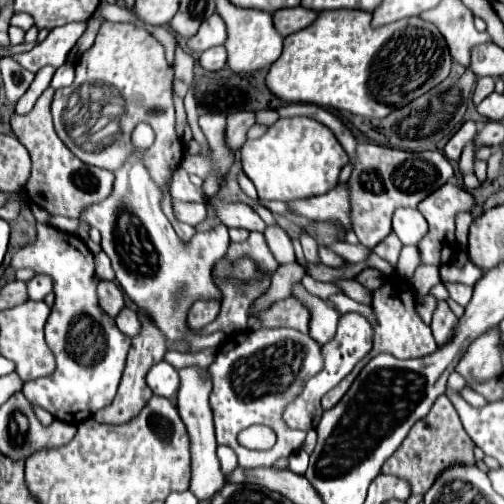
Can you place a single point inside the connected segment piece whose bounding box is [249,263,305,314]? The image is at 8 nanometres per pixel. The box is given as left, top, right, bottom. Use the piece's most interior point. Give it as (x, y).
(284, 278)

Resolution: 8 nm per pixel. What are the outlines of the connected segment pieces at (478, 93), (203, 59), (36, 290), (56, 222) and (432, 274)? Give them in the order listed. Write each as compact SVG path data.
M481 77L477 79L477 85L475 85L475 93L473 93L473 103L479 105L487 95L491 95L495 89L495 79L493 77Z
M211 47L207 51L201 53L199 57L199 65L207 71L219 71L225 67L225 61L227 61L227 51L225 47Z
M35 275L29 283L29 299L43 299L47 293L53 291L53 283L49 275Z
M52 216L50 224L60 231L75 234L79 227L79 219L71 219L63 216Z
M419 265L413 273L413 277L409 279L411 291L415 291L415 297L425 297L429 293L429 289L433 285L437 285L439 281L441 281L439 267L435 267L435 265Z

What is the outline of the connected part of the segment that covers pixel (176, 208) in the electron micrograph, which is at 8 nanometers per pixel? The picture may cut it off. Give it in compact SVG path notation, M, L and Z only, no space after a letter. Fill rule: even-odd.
M173 199L173 215L177 221L197 225L205 219L205 213L207 213L205 203L185 203L185 201Z

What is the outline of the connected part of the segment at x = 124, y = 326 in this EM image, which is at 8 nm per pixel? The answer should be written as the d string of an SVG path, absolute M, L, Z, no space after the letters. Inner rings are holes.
M123 307L123 311L119 311L119 315L115 317L115 323L117 323L119 331L123 331L129 337L137 335L139 333L139 327L141 327L139 315L133 309L129 309L129 307Z

